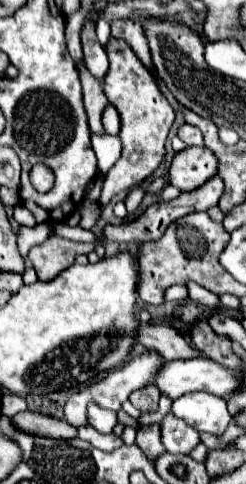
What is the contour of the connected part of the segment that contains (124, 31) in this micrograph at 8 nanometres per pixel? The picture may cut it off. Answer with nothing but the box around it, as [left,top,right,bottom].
[110,20,154,72]

